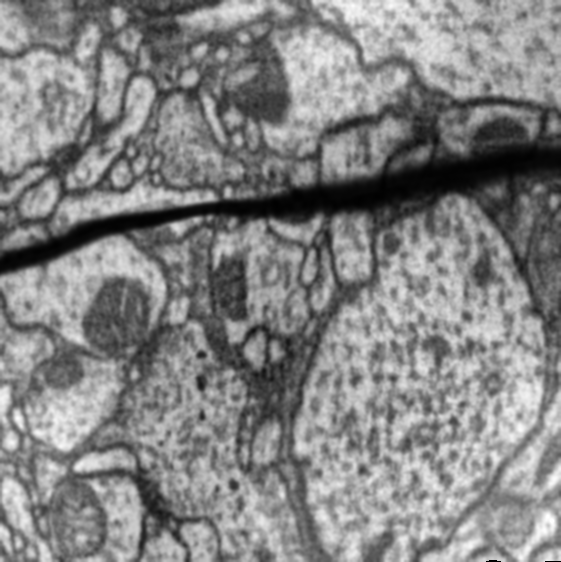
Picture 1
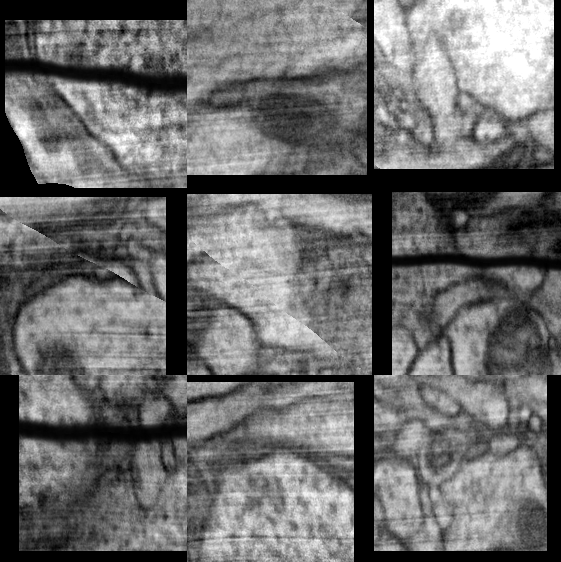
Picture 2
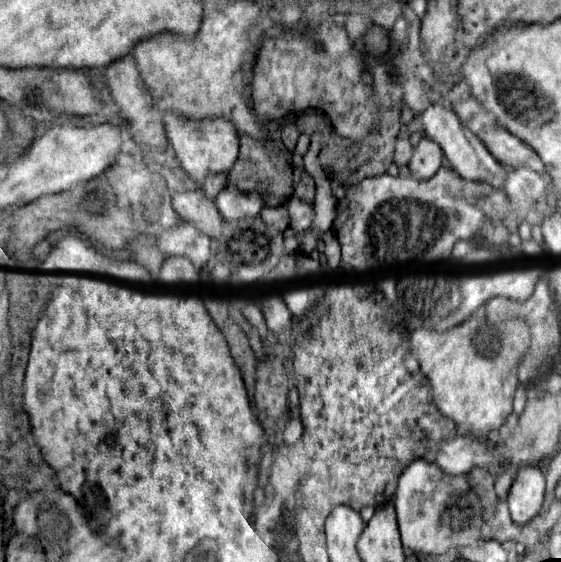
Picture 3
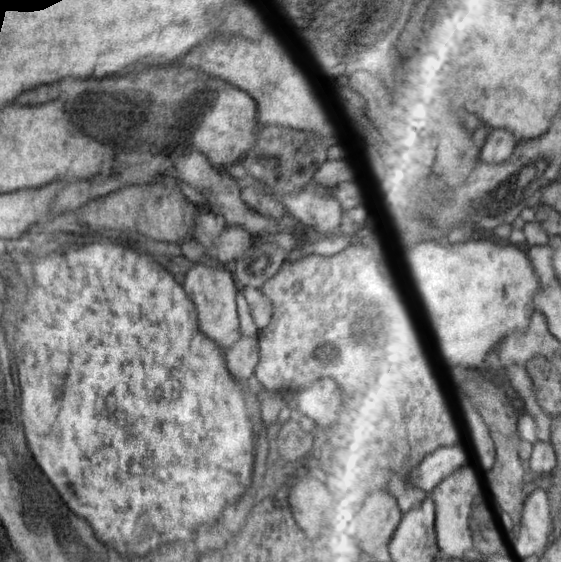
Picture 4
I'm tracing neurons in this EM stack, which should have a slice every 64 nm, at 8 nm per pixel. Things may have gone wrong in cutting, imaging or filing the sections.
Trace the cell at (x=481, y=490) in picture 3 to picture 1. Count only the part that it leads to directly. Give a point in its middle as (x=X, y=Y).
(x=47, y=472)

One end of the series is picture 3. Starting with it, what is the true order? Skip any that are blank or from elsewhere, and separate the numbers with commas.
3, 1, 2, 4

